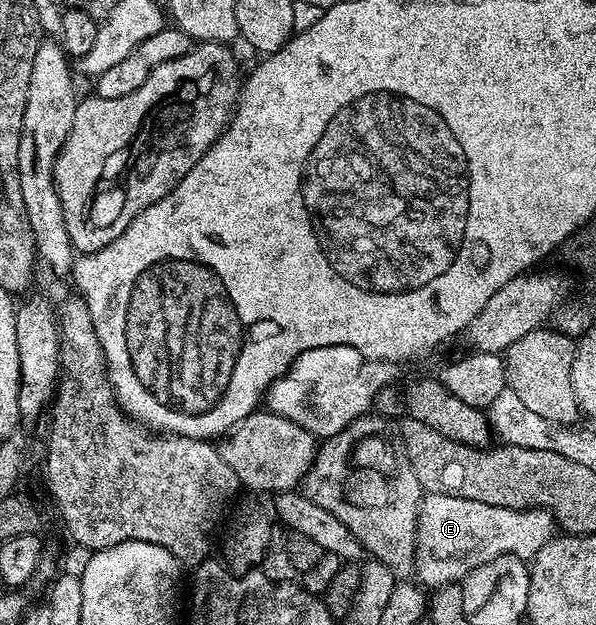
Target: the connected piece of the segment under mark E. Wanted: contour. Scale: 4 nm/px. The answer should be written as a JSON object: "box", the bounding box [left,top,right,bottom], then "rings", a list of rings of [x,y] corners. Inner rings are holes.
{"box":[415,493,558,590],"rings":[[[427,493],[421,499],[416,527],[415,579],[435,590],[441,584],[463,581],[472,568],[499,556],[516,556],[528,562],[557,535],[558,525],[545,508],[506,509],[470,498]]]}

